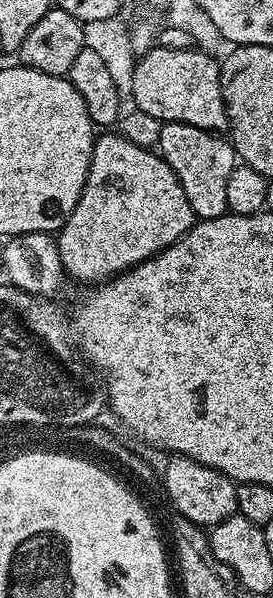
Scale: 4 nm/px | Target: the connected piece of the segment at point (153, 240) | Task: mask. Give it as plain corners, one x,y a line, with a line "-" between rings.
104,132
101,134
104,135
101,138
99,135
92,143
90,168
88,169
82,192
78,196
78,204
74,204
74,212
70,212
66,224
58,232
60,259
64,265
65,275
69,279
78,278
84,280
88,282
87,284
107,281
110,277
115,277
126,270
132,270
133,267
145,262
147,258
154,257
154,255
162,252
170,244
177,242
197,221
196,213
190,208
190,200
186,200
186,192
182,192
182,184
178,184
178,176
174,176
170,164
166,164
166,160
161,158
155,149
139,146
138,144
130,144
130,140
126,140
119,132

